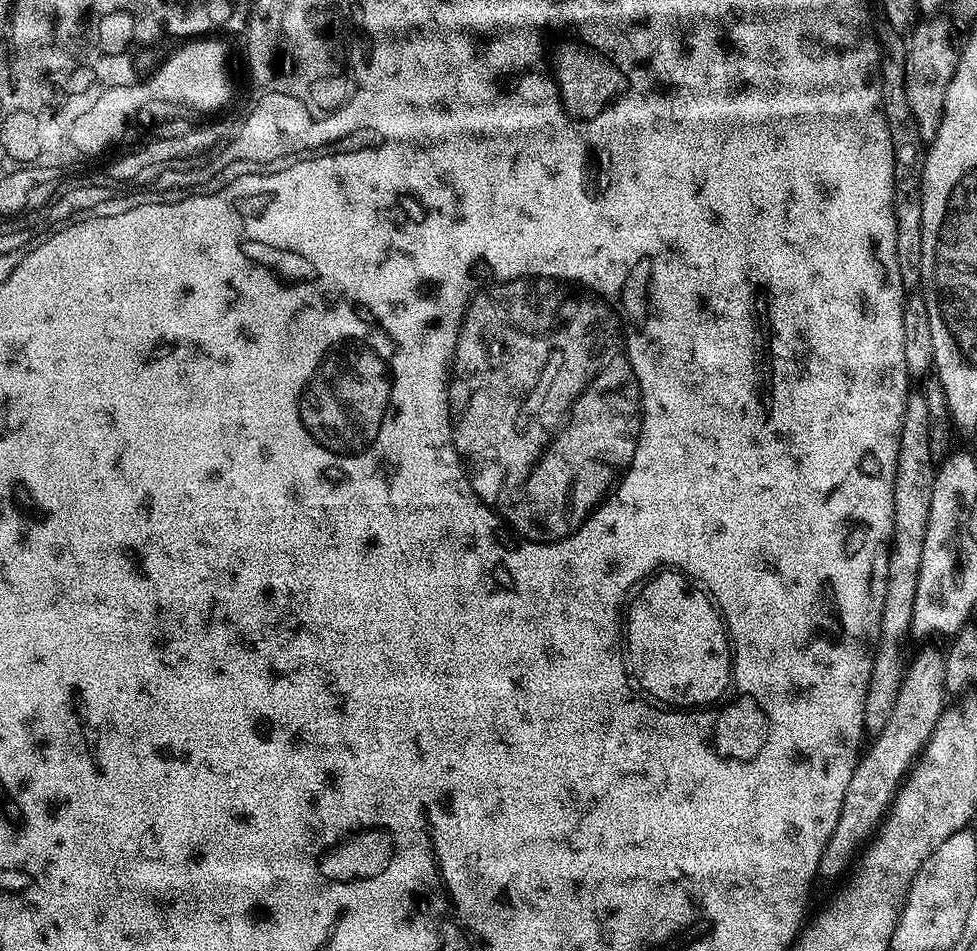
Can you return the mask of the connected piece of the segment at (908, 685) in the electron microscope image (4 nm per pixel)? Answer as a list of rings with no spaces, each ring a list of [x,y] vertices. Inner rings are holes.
[[[924,648],[913,660],[911,657],[907,661],[902,690],[898,690],[898,702],[894,702],[890,722],[886,722],[886,730],[882,730],[871,741],[872,745],[869,743],[863,749],[850,778],[850,786],[846,786],[846,798],[842,798],[842,814],[838,814],[838,826],[834,826],[834,834],[820,859],[821,877],[836,876],[844,867],[845,871],[861,845],[883,821],[892,797],[896,795],[912,765],[923,752],[938,718],[944,712],[945,682],[946,662],[941,649]]]

